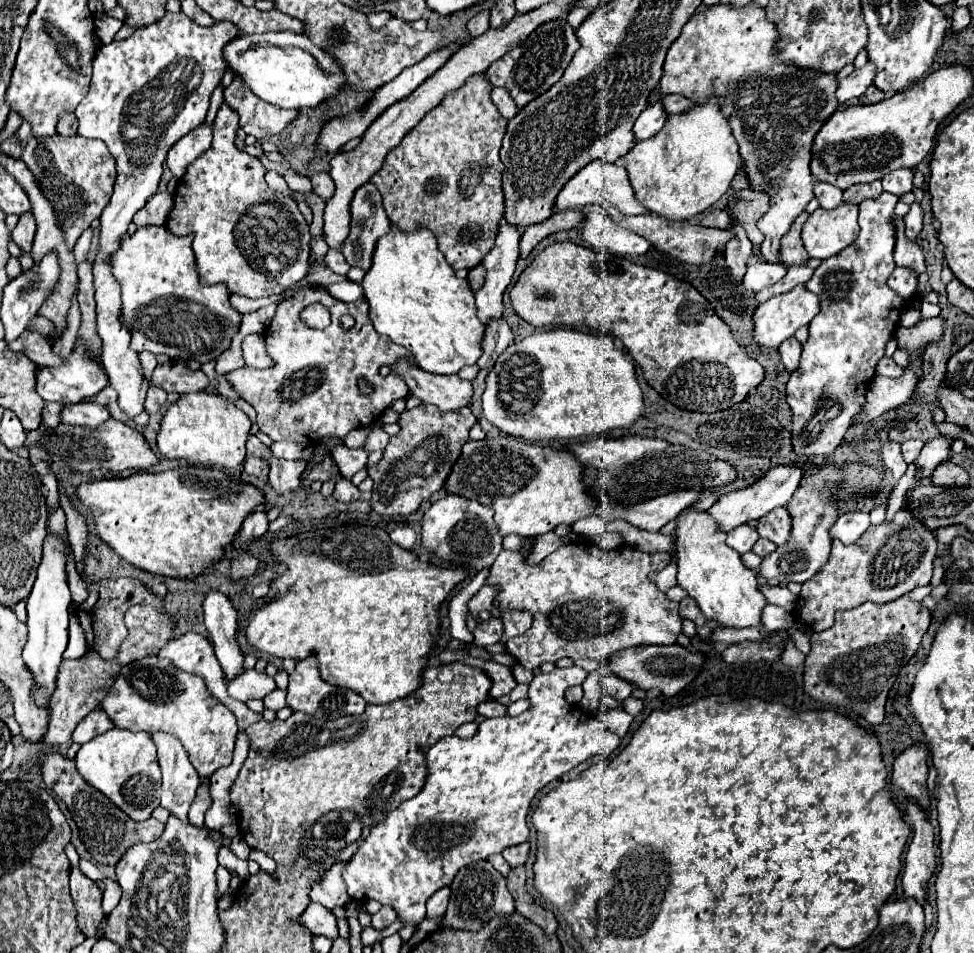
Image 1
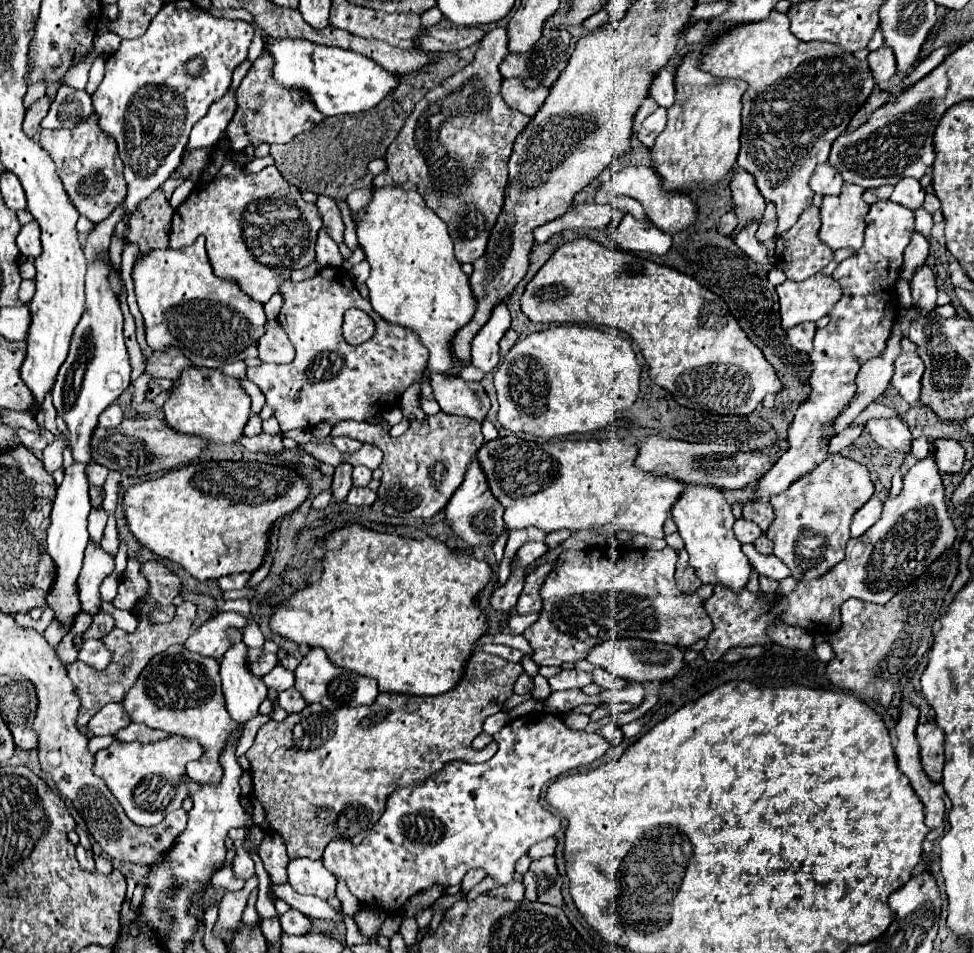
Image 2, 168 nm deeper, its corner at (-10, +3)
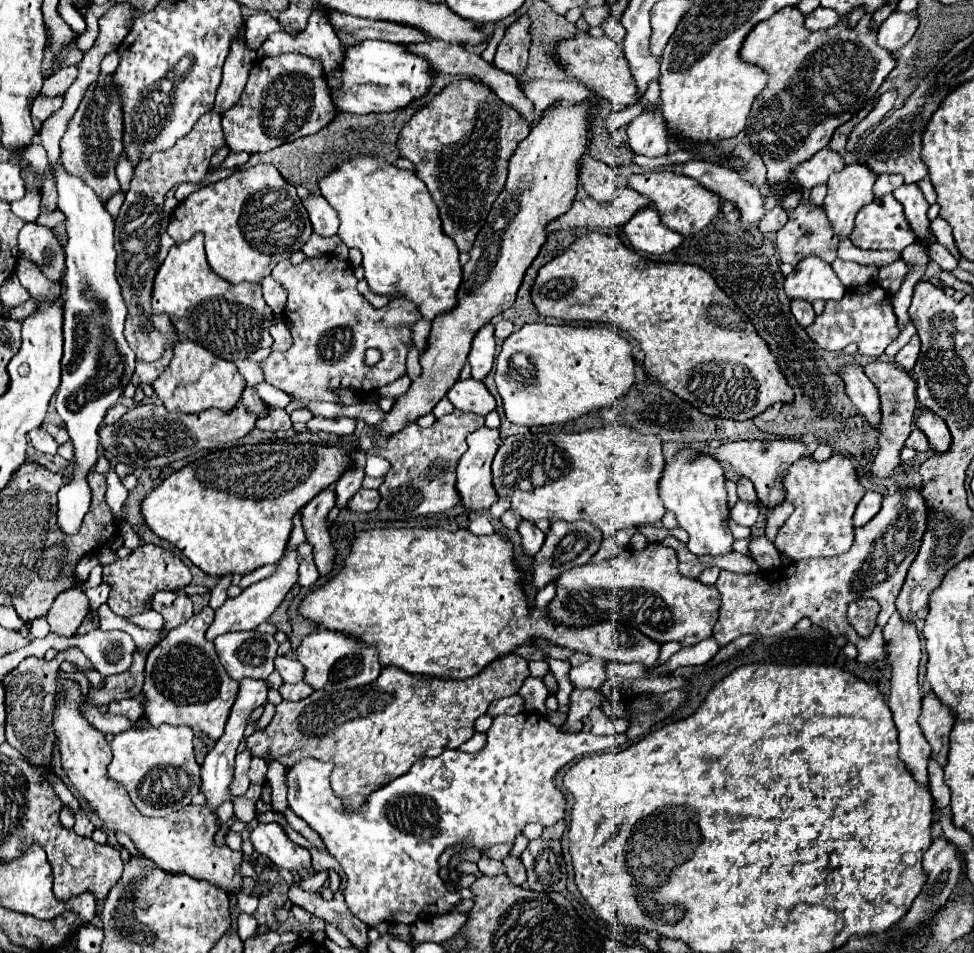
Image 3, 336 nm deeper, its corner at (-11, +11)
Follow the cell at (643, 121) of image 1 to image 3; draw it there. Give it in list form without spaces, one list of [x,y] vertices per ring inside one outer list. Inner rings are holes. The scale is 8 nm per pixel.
[[[660,107],[644,111],[640,117],[636,117],[628,125],[626,133],[628,133],[628,145],[638,155],[656,157],[656,155],[666,155],[668,153],[666,127],[664,127]]]

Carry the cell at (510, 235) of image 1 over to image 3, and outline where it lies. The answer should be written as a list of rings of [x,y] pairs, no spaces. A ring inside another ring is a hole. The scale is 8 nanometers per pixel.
[[[486,323],[472,341],[472,351],[468,355],[468,363],[472,365],[472,377],[484,379],[496,357],[496,341],[494,341],[494,325]]]

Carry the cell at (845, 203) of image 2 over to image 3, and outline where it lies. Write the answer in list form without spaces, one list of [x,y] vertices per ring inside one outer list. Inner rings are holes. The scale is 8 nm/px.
[[[850,163],[828,179],[824,209],[838,237],[848,237],[852,233],[856,213],[874,199],[874,181],[876,175],[868,173],[868,169],[864,169],[860,163]]]

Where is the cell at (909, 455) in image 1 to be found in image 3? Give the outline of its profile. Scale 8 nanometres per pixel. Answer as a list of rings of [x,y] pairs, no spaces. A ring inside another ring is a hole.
[[[914,429],[906,441],[906,447],[912,447],[916,451],[928,451],[930,445],[928,445],[928,439],[924,437],[924,433],[920,429]]]

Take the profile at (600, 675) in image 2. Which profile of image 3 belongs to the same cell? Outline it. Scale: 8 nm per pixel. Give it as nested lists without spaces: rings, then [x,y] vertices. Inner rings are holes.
[[[590,659],[578,667],[572,667],[568,677],[576,689],[600,689],[600,685],[606,681],[606,675],[606,663]]]

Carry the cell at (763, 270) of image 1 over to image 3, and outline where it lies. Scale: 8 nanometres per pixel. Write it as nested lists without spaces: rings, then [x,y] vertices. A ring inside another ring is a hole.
[[[690,161],[682,173],[700,181],[700,185],[716,193],[722,201],[730,201],[740,213],[742,227],[750,227],[764,217],[766,197],[754,185],[742,181],[734,169],[710,161]]]

